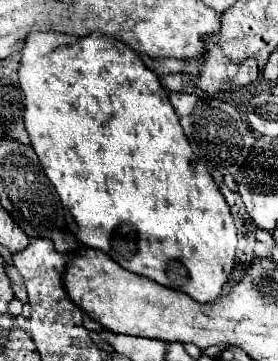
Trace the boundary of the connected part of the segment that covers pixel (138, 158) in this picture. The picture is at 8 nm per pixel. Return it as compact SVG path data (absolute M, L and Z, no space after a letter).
M96 31L88 37L30 33L24 39L18 79L26 99L24 123L32 149L60 195L68 227L78 241L104 251L130 273L182 289L198 303L216 301L236 263L234 217L210 171L190 149L168 93L138 53Z

